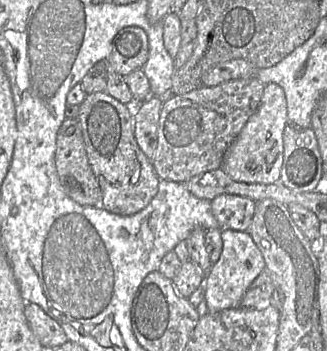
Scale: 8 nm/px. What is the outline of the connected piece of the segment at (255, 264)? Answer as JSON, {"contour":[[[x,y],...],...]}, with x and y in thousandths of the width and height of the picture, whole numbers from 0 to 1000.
{"contour":[[[676,652],[679,718],[667,744],[648,752],[627,792],[627,855],[639,889],[664,889],[706,877],[737,877],[737,855],[758,818],[813,764],[810,741],[758,658]]]}

